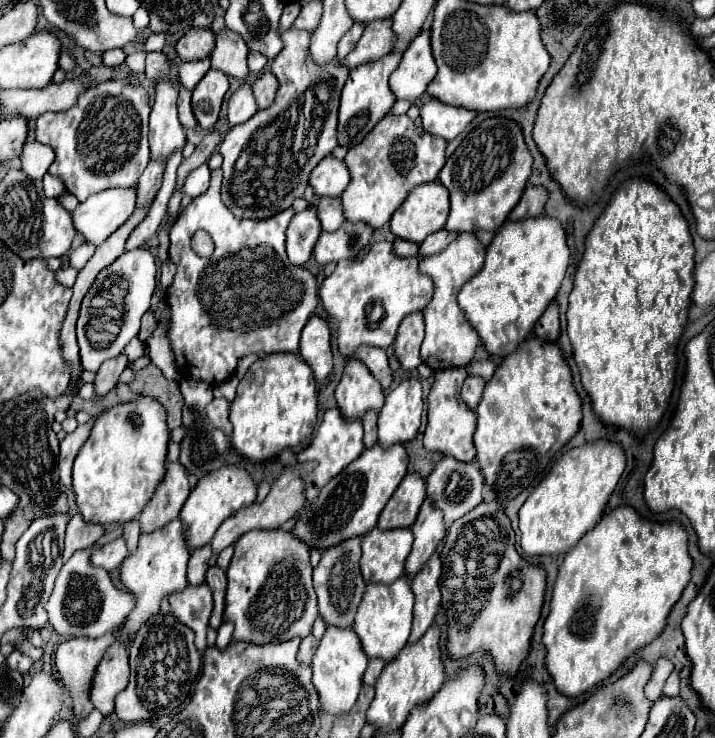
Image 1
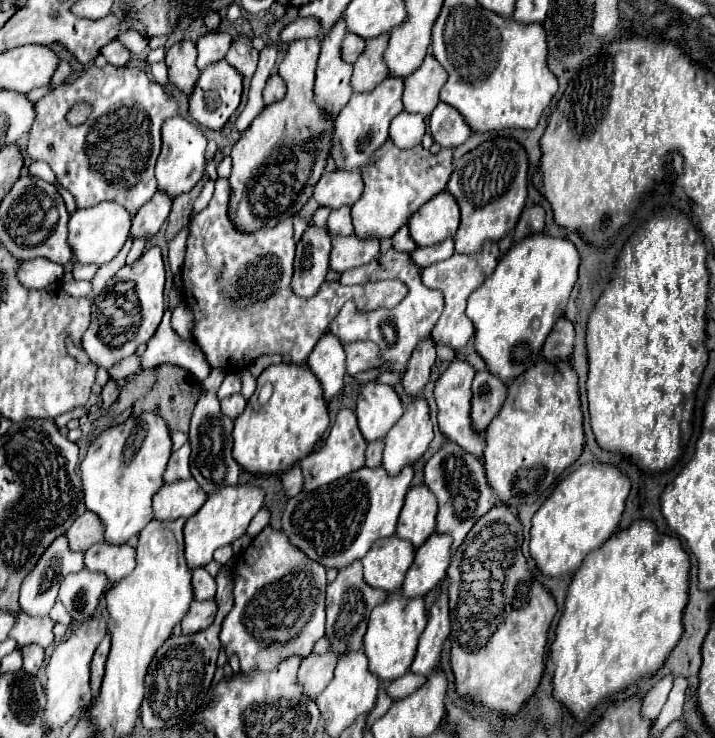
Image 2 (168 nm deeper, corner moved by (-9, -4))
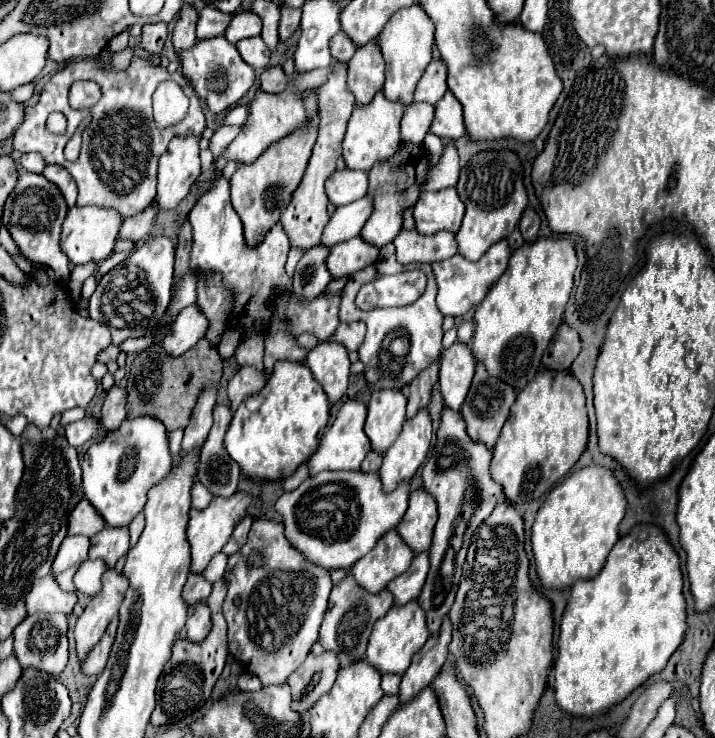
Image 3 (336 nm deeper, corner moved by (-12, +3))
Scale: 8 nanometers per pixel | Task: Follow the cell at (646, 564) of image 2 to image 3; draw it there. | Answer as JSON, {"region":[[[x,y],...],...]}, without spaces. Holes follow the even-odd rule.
{"region":[[[636,525],[628,535],[616,541],[596,577],[580,579],[570,589],[560,625],[558,657],[554,661],[554,693],[558,707],[574,717],[592,717],[608,711],[648,677],[666,667],[670,655],[682,643],[684,633],[686,601],[682,595],[680,557],[660,527]]]}

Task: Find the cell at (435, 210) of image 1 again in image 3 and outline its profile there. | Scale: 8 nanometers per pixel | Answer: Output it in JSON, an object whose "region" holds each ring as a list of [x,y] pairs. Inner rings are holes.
{"region":[[[446,187],[434,193],[422,191],[414,205],[416,231],[422,235],[432,235],[438,231],[460,229],[464,217],[464,203],[460,201],[454,187]]]}

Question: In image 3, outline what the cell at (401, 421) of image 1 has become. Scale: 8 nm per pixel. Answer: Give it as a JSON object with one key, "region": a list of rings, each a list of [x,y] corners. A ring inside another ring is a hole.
{"region":[[[420,409],[408,419],[398,439],[384,453],[380,479],[386,491],[392,491],[400,481],[410,481],[416,469],[424,463],[432,441],[432,417],[428,409]]]}

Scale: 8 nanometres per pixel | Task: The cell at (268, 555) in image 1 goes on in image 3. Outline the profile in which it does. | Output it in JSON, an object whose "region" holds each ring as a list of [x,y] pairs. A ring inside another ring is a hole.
{"region":[[[256,519],[252,523],[246,545],[228,559],[226,575],[228,579],[228,595],[224,599],[224,617],[228,623],[228,651],[244,663],[248,673],[254,673],[262,685],[278,685],[284,683],[310,653],[310,647],[318,641],[318,629],[324,621],[328,609],[328,595],[332,591],[330,571],[306,559],[298,549],[290,545],[284,535],[284,525]],[[258,553],[262,565],[250,563],[250,557]]]}

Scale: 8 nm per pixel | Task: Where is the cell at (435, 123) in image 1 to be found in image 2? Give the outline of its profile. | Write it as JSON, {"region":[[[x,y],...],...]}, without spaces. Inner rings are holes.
{"region":[[[443,102],[437,104],[429,118],[429,132],[441,148],[457,148],[471,136],[471,128],[463,116]]]}

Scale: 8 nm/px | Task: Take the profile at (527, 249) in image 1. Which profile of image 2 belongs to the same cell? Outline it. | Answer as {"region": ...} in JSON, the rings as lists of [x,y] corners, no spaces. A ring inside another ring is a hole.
{"region":[[[531,234],[513,244],[513,248],[499,260],[495,272],[469,296],[467,316],[475,324],[475,350],[485,360],[489,372],[499,376],[505,384],[511,384],[511,380],[541,360],[543,342],[549,336],[553,324],[563,316],[563,308],[577,282],[577,268],[579,252],[573,242],[545,234]]]}

